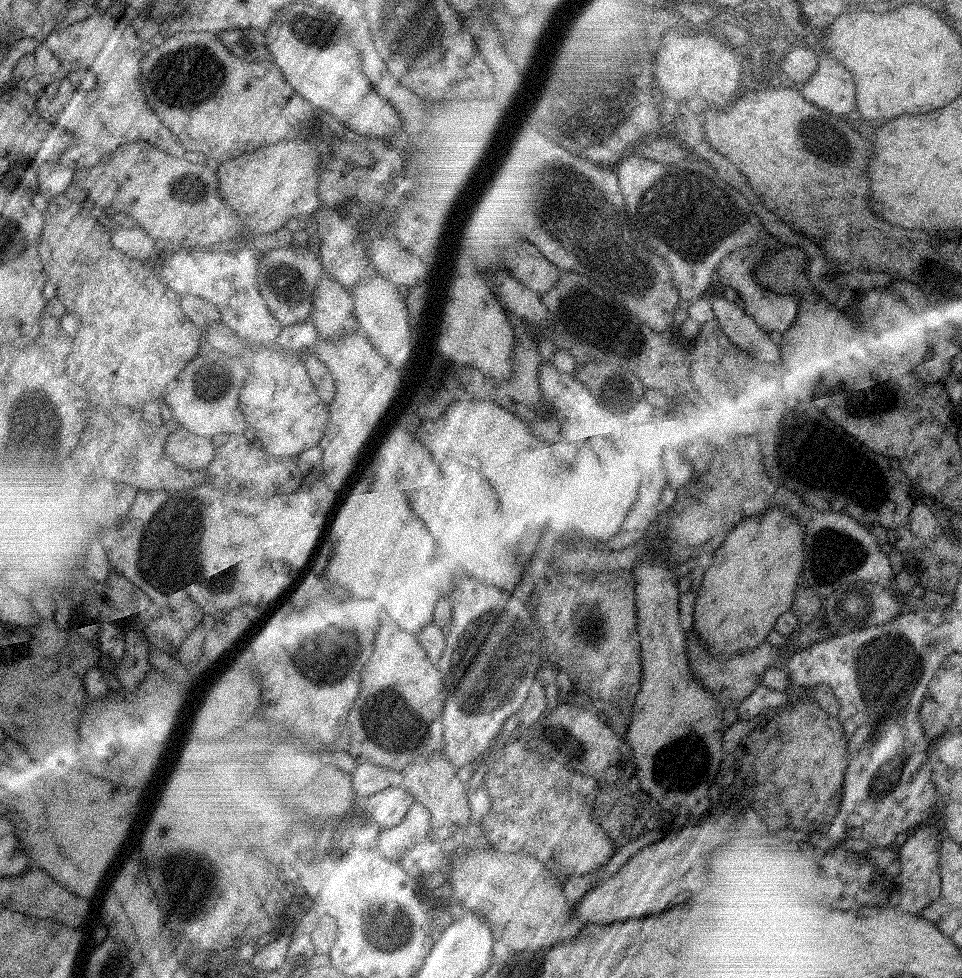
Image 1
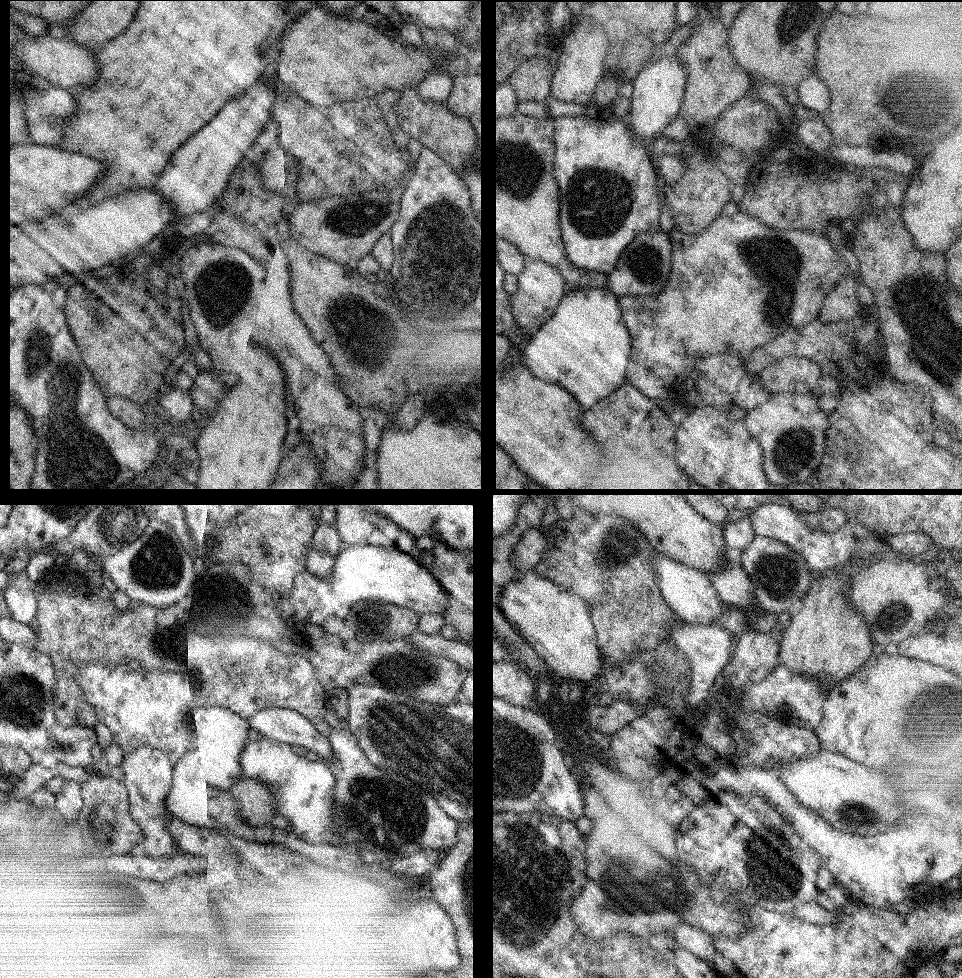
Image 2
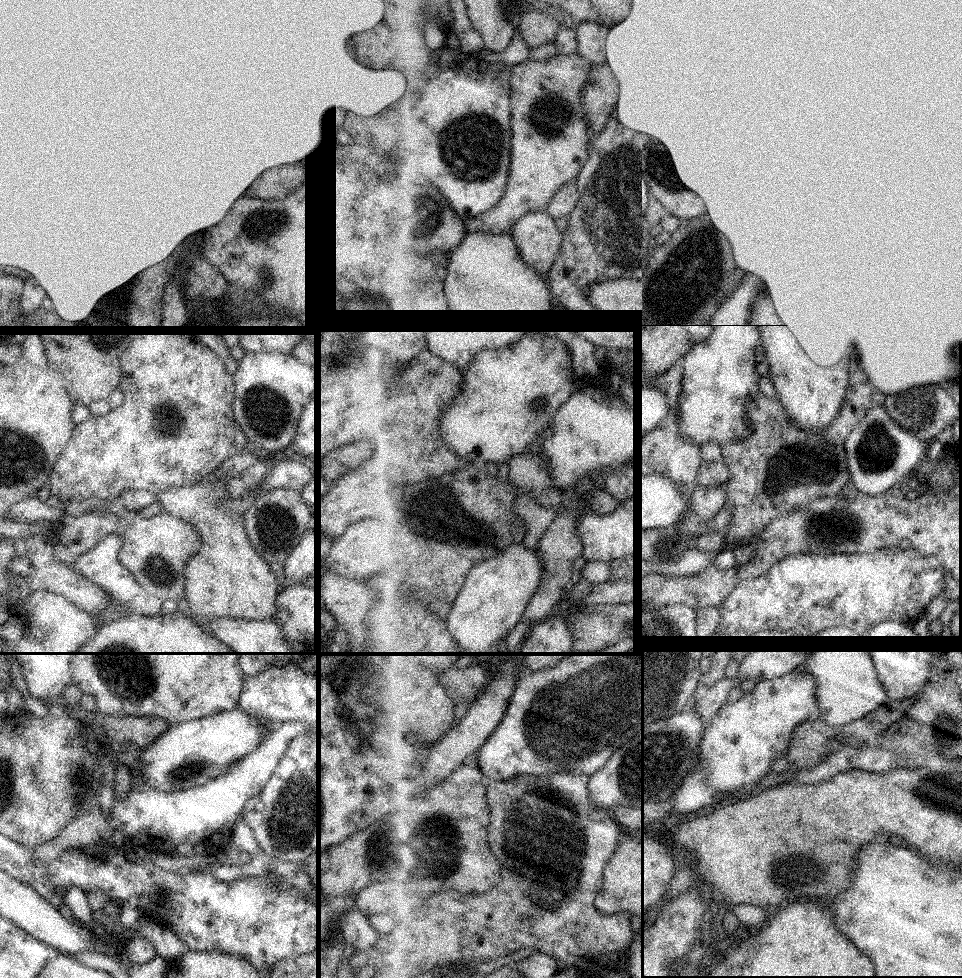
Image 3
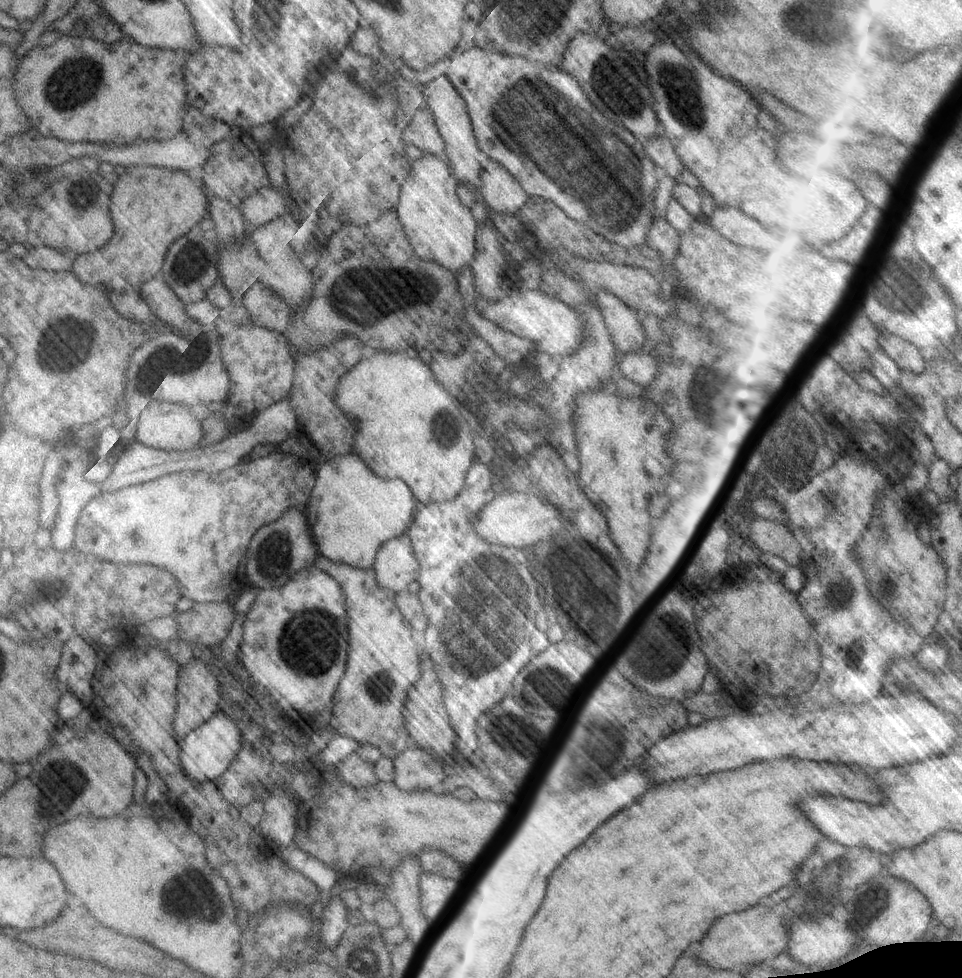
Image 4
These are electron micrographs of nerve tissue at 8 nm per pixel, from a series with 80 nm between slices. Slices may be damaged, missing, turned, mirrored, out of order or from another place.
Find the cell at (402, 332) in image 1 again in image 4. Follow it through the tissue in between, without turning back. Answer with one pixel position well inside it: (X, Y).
(278, 242)

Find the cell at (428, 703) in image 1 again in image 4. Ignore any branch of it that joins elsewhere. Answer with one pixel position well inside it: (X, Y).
(371, 707)

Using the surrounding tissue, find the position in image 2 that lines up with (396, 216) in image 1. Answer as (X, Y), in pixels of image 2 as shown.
(710, 679)

